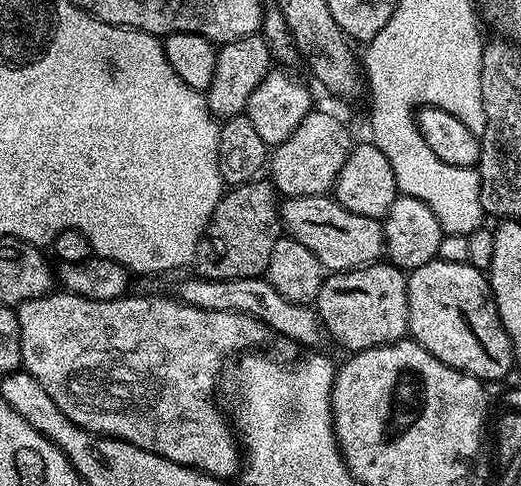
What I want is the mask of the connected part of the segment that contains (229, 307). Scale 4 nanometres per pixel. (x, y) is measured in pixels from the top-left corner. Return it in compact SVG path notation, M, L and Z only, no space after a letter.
M198 275L190 276L173 290L174 296L187 305L213 311L245 313L257 318L272 334L281 333L299 345L319 345L325 341L325 330L314 308L285 299L285 295L277 291L277 287L267 282L266 276L249 279L208 279Z

